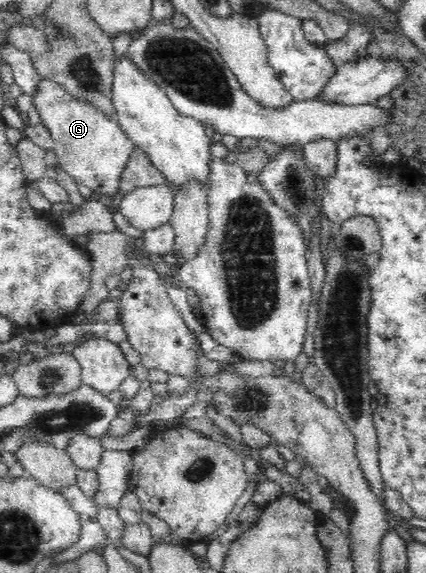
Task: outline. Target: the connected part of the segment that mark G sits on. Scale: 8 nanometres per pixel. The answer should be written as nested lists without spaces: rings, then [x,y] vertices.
[[[41,77],[38,91],[33,96],[33,105],[40,114],[42,123],[49,129],[53,139],[53,151],[56,153],[60,167],[80,185],[86,185],[93,193],[100,193],[106,197],[120,196],[120,179],[130,157],[136,151],[134,142],[126,135],[116,119],[106,117],[99,109],[86,101],[78,101],[72,97],[61,85],[51,79]]]

